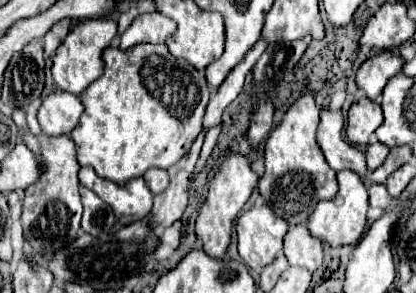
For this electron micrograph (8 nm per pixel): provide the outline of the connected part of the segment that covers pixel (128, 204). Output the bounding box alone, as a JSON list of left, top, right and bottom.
[78,167,154,225]

